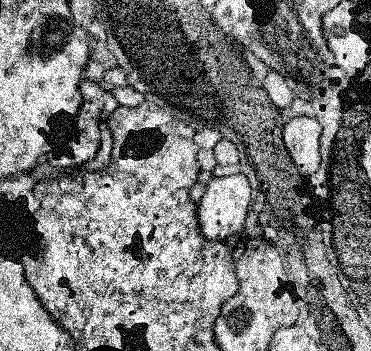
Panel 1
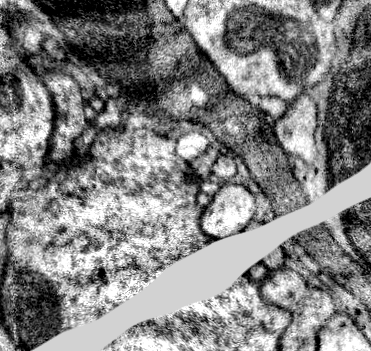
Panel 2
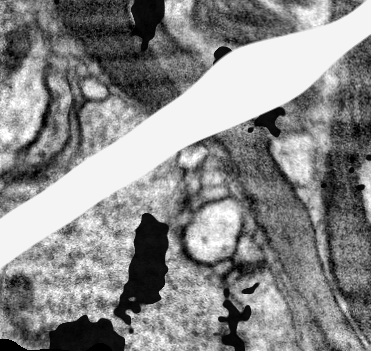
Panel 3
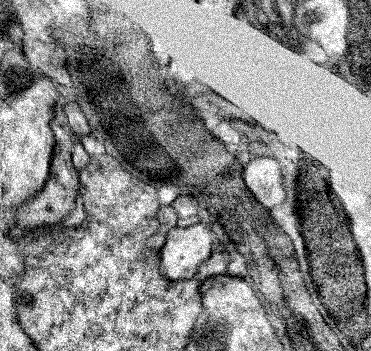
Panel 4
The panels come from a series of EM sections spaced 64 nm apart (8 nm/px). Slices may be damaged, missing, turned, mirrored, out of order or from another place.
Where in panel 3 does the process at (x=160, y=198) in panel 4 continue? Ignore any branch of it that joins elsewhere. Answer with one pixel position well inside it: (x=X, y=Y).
(x=192, y=156)

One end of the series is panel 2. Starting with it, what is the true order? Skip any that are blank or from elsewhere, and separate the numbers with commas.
2, 3, 1, 4

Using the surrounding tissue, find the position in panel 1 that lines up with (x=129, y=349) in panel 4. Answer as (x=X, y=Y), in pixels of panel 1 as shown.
(x=147, y=311)

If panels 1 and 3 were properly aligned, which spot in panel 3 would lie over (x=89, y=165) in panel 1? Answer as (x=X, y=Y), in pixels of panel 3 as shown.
(x=56, y=163)

